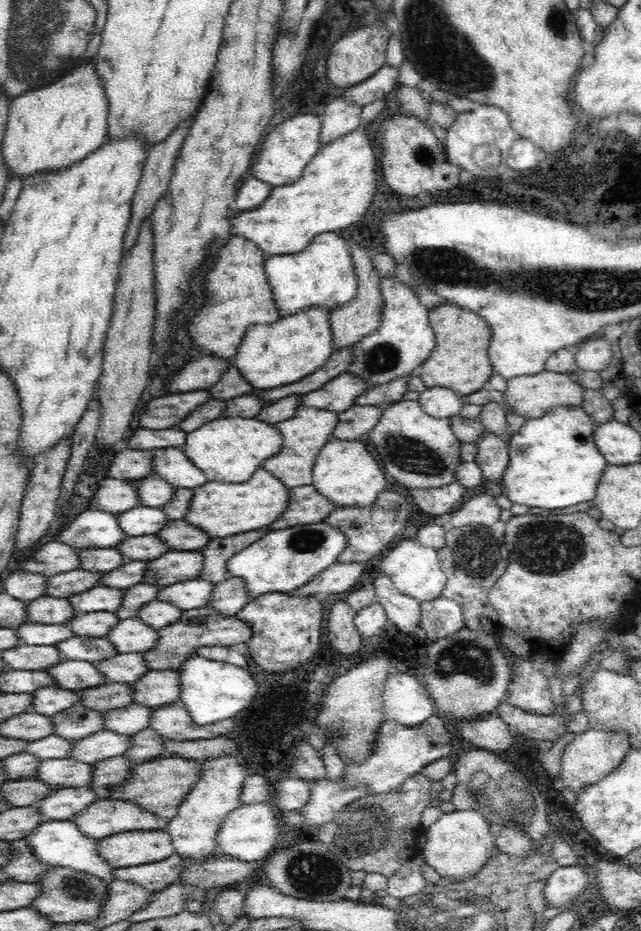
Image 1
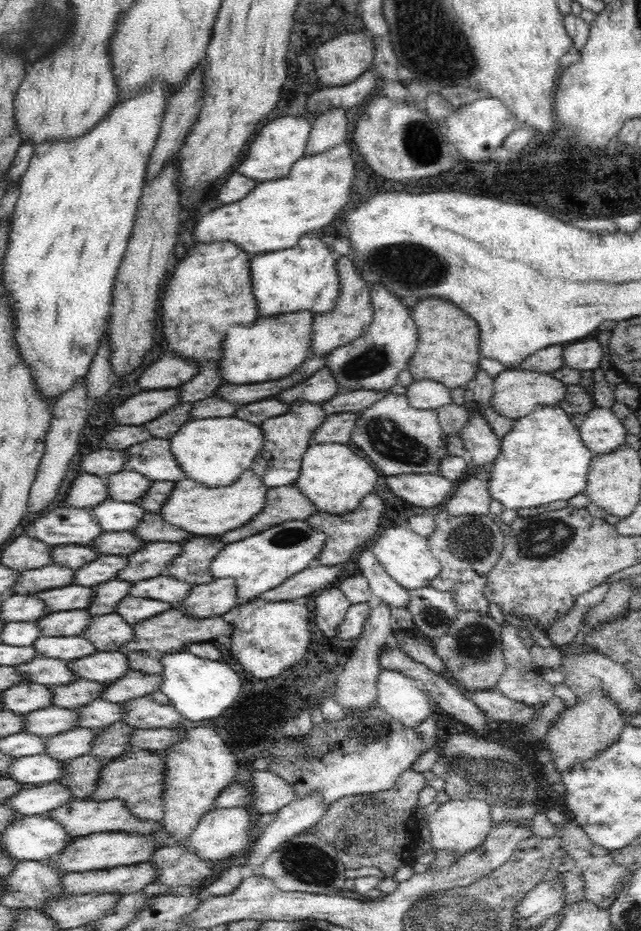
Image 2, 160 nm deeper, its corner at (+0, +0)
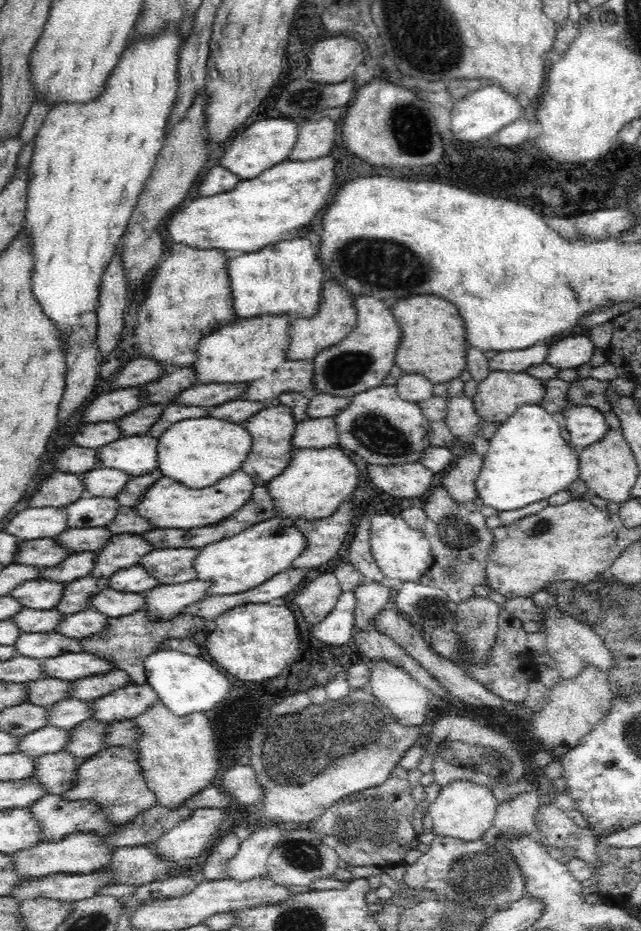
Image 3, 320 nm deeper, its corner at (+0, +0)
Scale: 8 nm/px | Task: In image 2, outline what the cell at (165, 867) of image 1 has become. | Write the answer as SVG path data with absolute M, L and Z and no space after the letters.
M147 863L117 866L110 869L64 873L61 883L64 894L122 894L129 895L155 882L155 868Z

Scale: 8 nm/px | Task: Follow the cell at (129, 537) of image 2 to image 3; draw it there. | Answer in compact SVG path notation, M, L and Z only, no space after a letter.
M68 527L53 539L70 552L94 552L106 546L112 534L106 527L76 528Z

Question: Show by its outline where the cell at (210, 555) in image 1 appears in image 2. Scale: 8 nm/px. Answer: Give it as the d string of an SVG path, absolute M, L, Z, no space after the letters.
M197 536L182 545L181 555L167 566L167 575L188 584L208 584L214 578L209 571L210 561L224 548L219 538Z

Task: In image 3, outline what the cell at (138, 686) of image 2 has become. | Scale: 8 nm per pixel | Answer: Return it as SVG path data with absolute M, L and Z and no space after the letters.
M109 670L100 676L90 676L87 679L72 681L70 697L92 703L98 698L104 698L104 696L128 686L128 684L132 684L132 682L124 671Z

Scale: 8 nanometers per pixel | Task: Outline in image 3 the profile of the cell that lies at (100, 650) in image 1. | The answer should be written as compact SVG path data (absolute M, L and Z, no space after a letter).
M21 632L14 643L17 654L30 658L55 657L64 653L80 652L80 641L54 632Z

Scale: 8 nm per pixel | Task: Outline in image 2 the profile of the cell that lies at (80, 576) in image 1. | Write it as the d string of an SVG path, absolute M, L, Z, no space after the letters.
M52 563L51 565L23 570L19 572L16 582L12 585L13 594L33 595L51 588L60 588L73 583L73 570Z

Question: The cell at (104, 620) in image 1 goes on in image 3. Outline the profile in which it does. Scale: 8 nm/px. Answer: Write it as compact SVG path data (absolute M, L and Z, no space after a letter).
M22 607L18 613L9 619L17 624L21 632L54 632L57 630L57 624L66 618L66 614L62 614L55 609L52 610L36 610L33 608Z

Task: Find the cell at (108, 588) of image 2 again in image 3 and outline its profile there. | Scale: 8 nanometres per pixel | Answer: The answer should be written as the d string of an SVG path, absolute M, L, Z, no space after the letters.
M93 576L63 583L61 599L55 604L54 609L62 614L71 615L91 608L89 598L108 587L111 586L109 586L107 578L94 578Z

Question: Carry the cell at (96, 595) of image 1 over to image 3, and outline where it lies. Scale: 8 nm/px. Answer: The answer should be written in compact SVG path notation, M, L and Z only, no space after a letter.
M31 580L10 590L9 595L22 606L36 610L52 610L61 599L63 583L50 580Z

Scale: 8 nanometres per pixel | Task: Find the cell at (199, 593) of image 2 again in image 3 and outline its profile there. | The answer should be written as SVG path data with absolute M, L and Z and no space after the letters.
M191 580L180 584L161 584L143 592L143 610L152 620L168 620L180 615L183 608L206 598L211 582Z

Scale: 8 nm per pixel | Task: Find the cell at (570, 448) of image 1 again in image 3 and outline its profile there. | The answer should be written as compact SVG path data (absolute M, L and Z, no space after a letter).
M538 405L518 407L503 423L499 423L490 437L488 450L475 480L476 493L484 506L492 506L498 511L518 510L532 502L548 500L553 494L566 490L570 483L579 478L578 453L572 451L560 433L563 423L557 415L546 412Z

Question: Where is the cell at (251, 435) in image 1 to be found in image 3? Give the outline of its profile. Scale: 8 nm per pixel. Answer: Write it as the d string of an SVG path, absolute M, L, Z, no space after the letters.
M212 417L189 418L172 424L157 439L157 461L159 471L167 478L182 483L188 489L208 488L241 469L242 461L249 455L252 436L246 427L227 420Z

